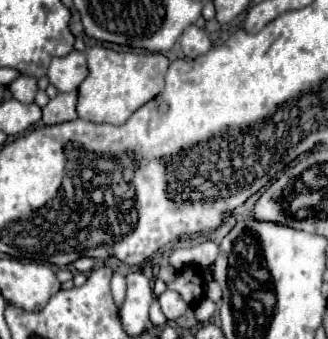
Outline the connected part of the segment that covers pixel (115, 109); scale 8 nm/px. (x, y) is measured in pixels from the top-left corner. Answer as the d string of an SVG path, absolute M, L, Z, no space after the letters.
M96 45L86 51L86 57L90 75L78 87L76 103L78 117L84 121L122 125L136 109L154 99L164 89L164 75L170 61L160 53L138 55Z

